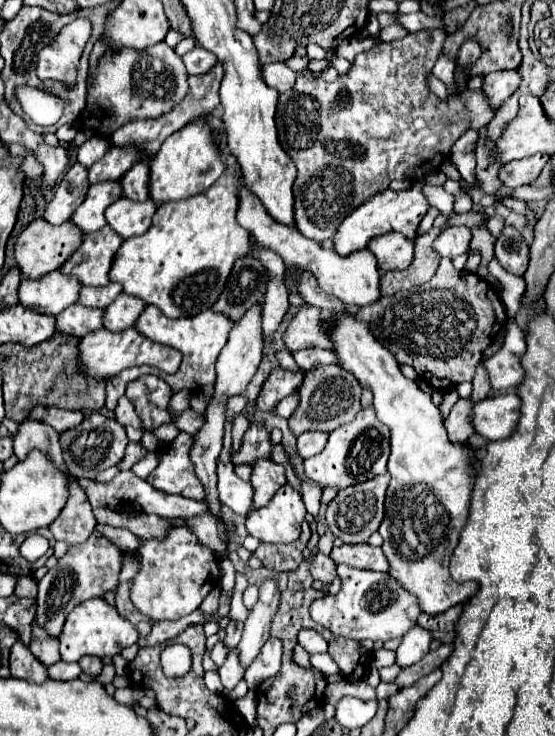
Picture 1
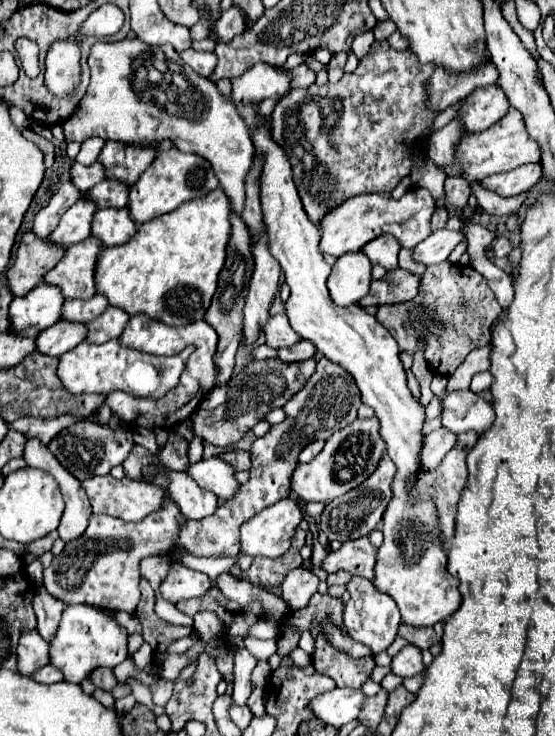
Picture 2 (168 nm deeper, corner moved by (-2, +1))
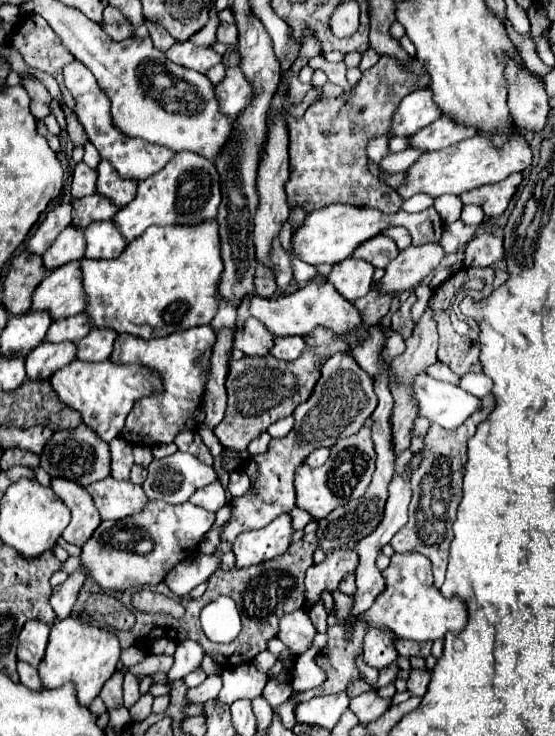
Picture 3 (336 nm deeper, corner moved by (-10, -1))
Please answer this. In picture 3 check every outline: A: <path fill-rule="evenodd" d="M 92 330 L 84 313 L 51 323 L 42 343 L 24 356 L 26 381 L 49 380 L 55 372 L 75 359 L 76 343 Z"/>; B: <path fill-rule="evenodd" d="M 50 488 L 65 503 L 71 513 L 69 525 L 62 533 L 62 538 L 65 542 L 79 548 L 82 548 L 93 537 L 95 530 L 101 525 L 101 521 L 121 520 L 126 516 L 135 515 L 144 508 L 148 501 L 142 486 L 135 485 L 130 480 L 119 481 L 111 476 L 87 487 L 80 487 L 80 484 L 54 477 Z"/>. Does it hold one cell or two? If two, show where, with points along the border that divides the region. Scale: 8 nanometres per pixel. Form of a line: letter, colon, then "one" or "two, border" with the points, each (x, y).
A: two, border (42, 343), (59, 342), (75, 343)
B: two, border (85, 487), (84, 489), (102, 520)

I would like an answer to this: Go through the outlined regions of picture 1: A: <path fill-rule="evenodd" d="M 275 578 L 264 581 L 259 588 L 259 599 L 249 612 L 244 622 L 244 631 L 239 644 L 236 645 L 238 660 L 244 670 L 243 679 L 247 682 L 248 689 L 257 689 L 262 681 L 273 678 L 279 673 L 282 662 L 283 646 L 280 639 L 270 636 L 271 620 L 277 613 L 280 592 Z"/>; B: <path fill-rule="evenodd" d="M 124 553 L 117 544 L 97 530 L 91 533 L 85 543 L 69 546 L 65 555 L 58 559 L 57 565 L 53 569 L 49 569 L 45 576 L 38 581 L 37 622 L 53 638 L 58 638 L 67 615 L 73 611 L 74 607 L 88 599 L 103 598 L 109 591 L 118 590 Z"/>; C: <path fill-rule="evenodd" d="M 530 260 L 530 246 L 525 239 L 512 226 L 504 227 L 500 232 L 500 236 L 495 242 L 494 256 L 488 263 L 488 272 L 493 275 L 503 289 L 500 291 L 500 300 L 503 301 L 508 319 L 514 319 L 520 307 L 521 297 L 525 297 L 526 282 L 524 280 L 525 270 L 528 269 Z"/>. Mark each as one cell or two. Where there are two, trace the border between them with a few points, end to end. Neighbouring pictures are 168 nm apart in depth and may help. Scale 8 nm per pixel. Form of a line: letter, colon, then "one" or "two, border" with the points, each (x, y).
A: two, border (269, 635), (253, 661), (244, 670)
B: one
C: two, border (494, 256), (507, 270), (522, 276)

